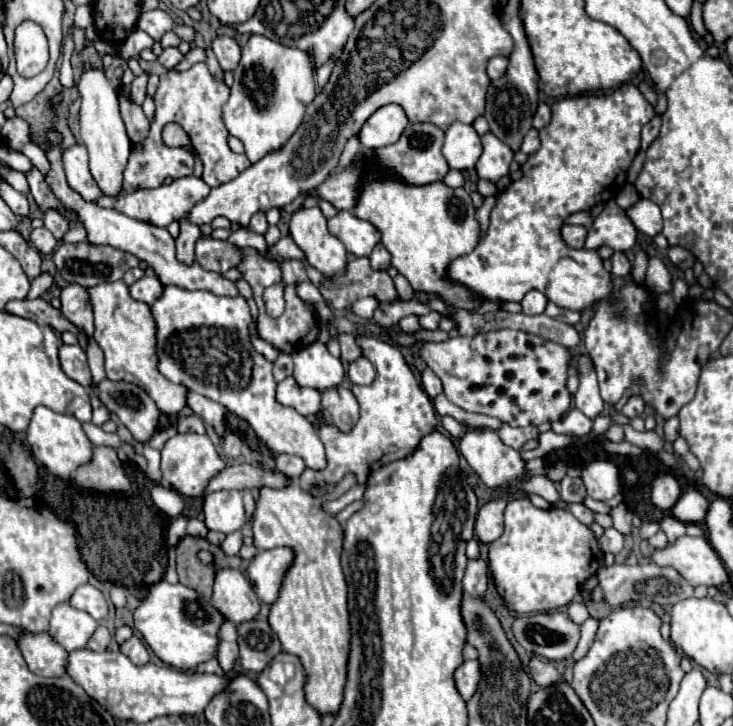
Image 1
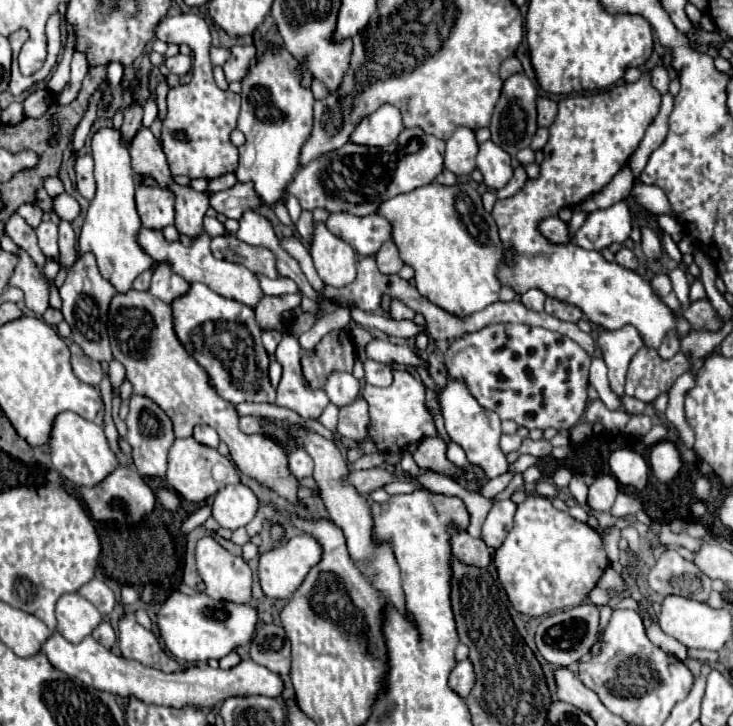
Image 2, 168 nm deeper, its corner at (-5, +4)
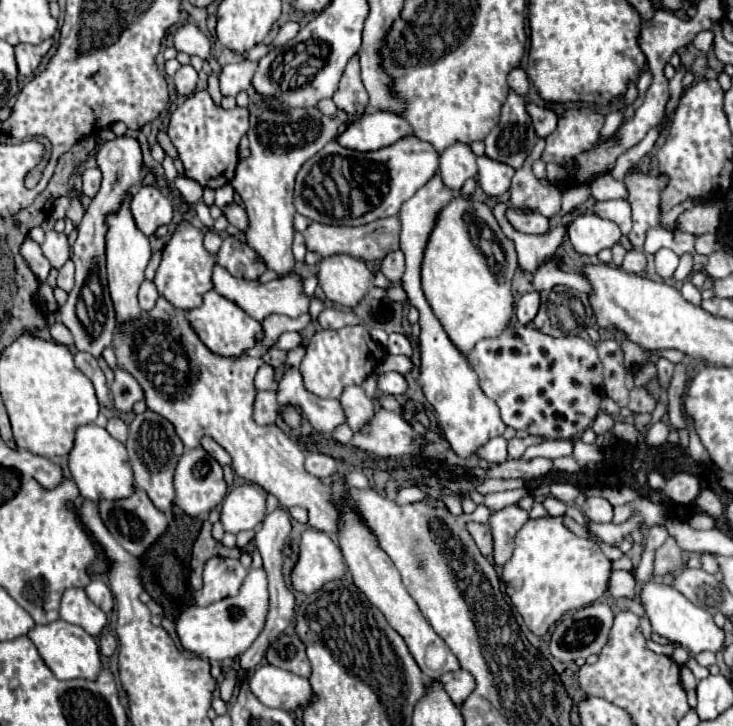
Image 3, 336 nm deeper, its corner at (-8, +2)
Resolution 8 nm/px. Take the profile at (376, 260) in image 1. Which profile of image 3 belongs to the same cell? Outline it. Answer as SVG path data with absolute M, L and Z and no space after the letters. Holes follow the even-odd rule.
M400 249L388 253L388 255L382 259L382 263L380 263L380 271L382 271L390 281L402 279L402 275L404 275L404 253L402 253Z

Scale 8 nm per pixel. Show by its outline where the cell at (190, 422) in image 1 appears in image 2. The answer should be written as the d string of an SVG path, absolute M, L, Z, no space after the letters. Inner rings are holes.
M199 425L199 427L195 429L193 437L195 437L199 443L203 443L203 445L207 445L207 447L213 447L213 449L217 449L217 445L219 445L219 435L217 435L217 431L215 431L213 427L207 427L207 425Z

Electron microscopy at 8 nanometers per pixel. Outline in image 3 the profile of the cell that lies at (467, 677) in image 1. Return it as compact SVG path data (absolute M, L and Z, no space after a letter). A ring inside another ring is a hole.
M460 669L456 673L446 673L440 677L440 681L444 683L446 693L450 695L450 699L460 707L464 703L464 699L468 699L468 695L474 691L476 683L472 679L472 675L468 675L468 671Z

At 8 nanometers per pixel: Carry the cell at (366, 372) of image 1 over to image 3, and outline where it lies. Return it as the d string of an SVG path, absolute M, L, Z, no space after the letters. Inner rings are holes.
M382 373L378 375L378 389L390 395L404 395L406 393L406 379L400 373Z

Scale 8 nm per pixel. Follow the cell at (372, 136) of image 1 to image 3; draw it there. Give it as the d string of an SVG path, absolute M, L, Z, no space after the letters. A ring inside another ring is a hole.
M374 111L356 119L340 137L342 147L354 151L376 151L410 135L408 121L392 111Z

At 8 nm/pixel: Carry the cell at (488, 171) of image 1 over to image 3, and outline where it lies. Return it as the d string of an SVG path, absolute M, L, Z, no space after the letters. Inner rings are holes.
M486 155L478 157L478 183L490 197L500 197L510 189L514 169L506 163L496 163Z

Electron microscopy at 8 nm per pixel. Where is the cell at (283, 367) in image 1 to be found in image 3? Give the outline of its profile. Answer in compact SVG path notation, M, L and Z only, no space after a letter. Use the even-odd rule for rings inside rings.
M262 365L256 373L254 385L258 391L276 391L278 389L278 381L274 377L274 369L270 365Z

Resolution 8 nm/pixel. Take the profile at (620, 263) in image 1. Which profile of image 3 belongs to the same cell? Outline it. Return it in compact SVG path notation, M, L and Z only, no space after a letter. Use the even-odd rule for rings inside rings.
M630 249L624 257L624 263L622 263L622 269L628 271L628 273L642 273L646 267L646 257L644 253L636 251L636 249Z

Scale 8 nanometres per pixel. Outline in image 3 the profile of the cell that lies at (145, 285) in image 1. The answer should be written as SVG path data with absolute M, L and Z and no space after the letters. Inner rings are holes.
M182 221L178 225L178 229L174 231L172 239L166 243L162 263L160 263L160 267L156 271L156 277L154 277L154 285L156 285L158 293L166 301L170 301L174 307L184 309L184 311L200 307L202 295L212 289L210 275L212 275L212 267L216 263L216 257L210 255L204 249L202 237L204 237L204 233L200 229L196 229L194 225Z

